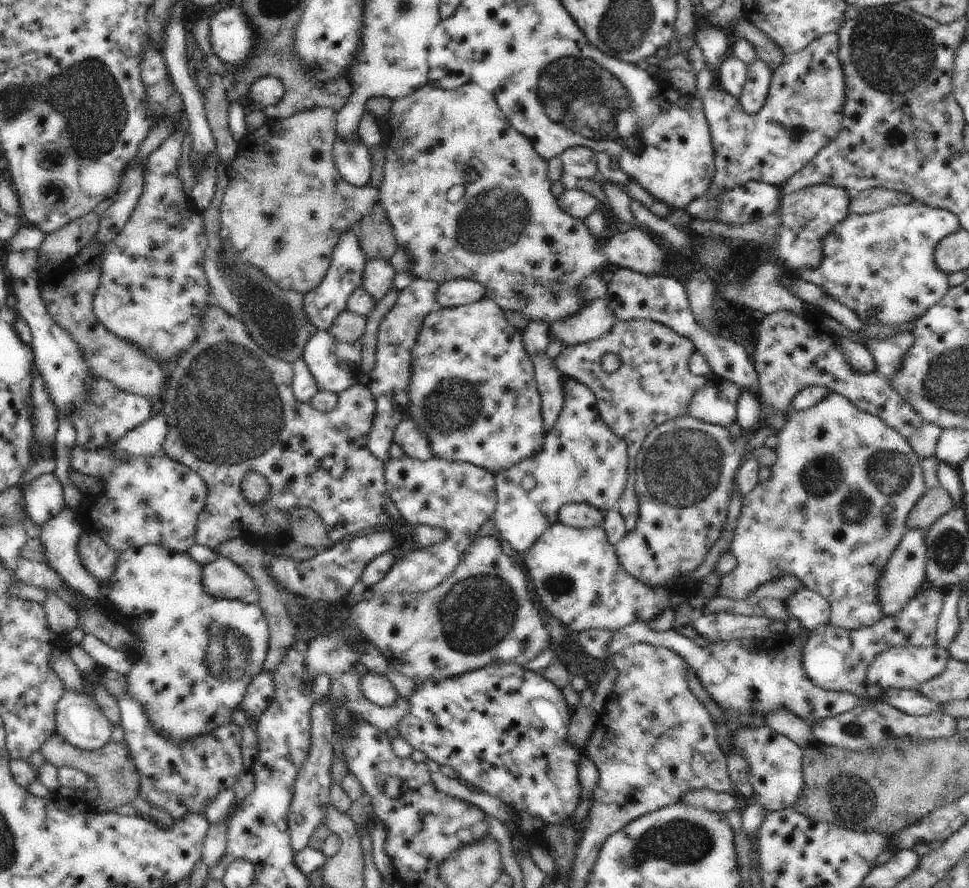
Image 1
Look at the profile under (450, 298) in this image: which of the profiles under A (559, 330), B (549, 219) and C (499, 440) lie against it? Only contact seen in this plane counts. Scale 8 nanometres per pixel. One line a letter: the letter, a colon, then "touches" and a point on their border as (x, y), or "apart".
A: apart
B: touches (468, 279)
C: touches (460, 306)

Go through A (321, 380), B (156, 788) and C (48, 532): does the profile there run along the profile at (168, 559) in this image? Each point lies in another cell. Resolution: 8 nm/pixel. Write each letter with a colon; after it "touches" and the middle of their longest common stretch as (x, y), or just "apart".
A: apart
B: touches (163, 736)
C: touches (99, 592)

